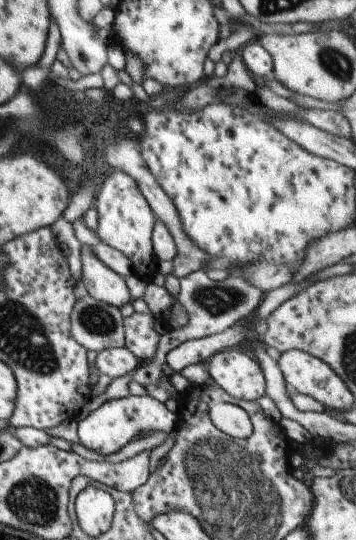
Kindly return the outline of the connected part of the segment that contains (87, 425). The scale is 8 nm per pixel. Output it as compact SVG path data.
M150 395L135 396L109 400L97 410L93 410L87 418L78 422L77 436L79 442L101 456L109 456L124 448L138 436L144 437L155 432L171 432L177 427L177 415L172 404L161 403Z

